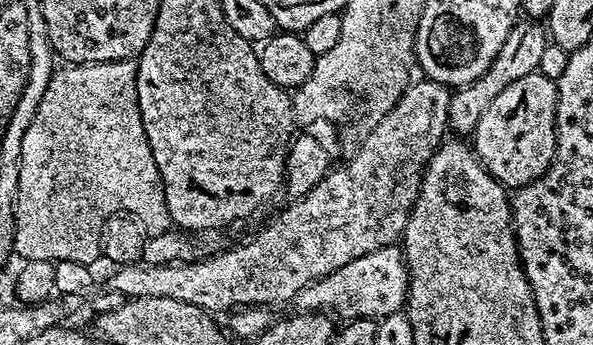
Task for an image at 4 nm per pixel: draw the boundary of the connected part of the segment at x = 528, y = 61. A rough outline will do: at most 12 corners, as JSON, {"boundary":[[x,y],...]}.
{"boundary":[[533,21],[514,25],[491,67],[452,94],[451,131],[472,134],[504,88],[538,70],[549,44]]}

